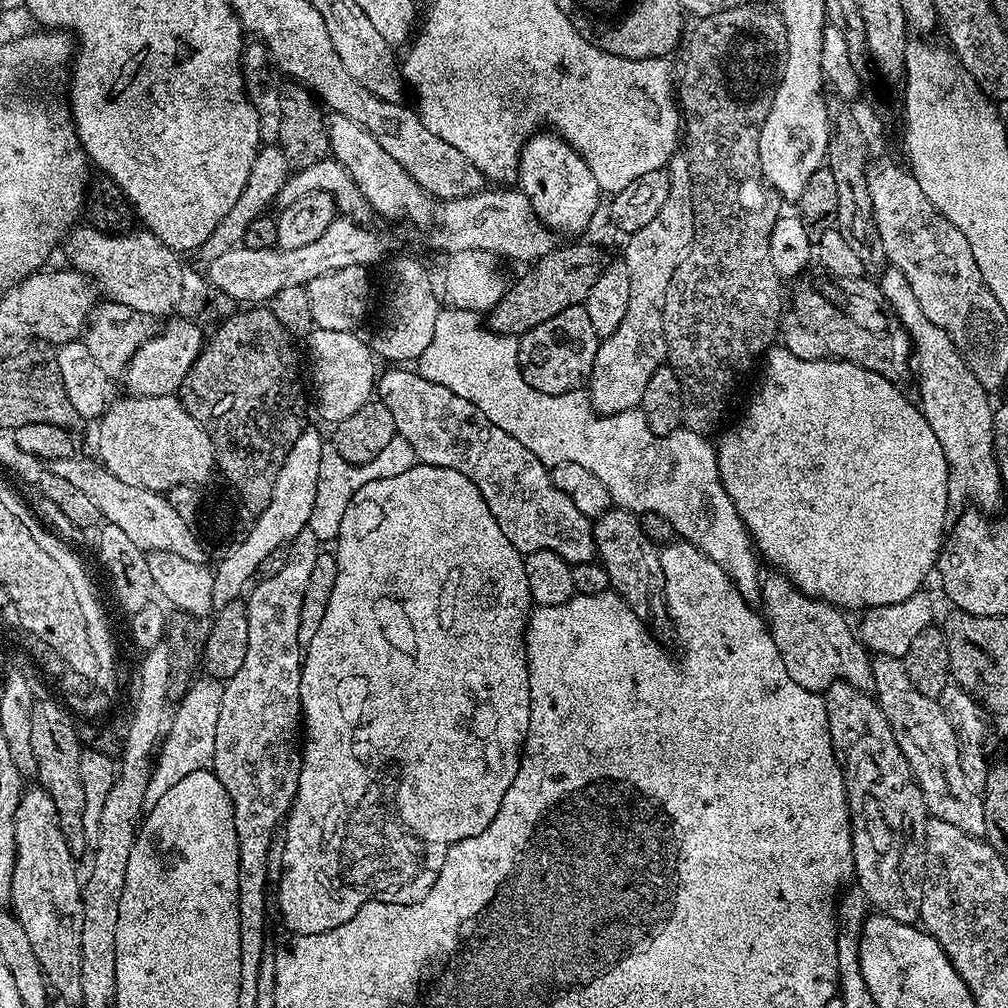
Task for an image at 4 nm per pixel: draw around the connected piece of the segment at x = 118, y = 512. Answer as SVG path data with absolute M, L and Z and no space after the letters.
M77 454L70 458L58 458L47 461L47 471L66 478L70 483L84 492L98 506L101 517L107 523L118 526L145 554L149 552L169 552L187 558L190 562L205 563L204 548L200 545L201 537L190 530L183 521L182 514L174 506L170 506L167 495L151 492L142 486L129 486L128 483L114 478L99 459L83 460Z

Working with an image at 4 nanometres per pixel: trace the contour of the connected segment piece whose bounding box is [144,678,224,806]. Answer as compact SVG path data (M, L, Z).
M211 678L193 679L187 694L175 705L176 717L171 717L166 731L162 736L162 743L158 748L152 768L152 777L146 786L145 805L151 806L175 786L186 778L186 774L207 772L214 762L214 730L218 730L218 710L222 710L222 694L224 684Z

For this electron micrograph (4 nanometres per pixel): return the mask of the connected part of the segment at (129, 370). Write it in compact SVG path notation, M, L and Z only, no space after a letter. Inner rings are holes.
M172 318L164 329L157 331L130 358L124 369L122 383L125 384L127 395L130 396L171 396L179 393L182 382L200 357L200 350L206 343L206 332L196 325L192 318Z

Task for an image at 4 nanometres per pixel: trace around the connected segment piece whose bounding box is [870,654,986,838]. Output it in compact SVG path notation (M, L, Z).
M876 654L871 657L870 663L871 691L882 714L886 714L890 722L898 750L902 750L912 776L922 790L927 815L942 822L950 822L950 826L958 826L958 830L971 836L983 837L986 830L984 798L977 789L976 792L972 789L973 781L962 770L960 743L939 699L918 694L914 682L910 682L906 674L903 659Z

